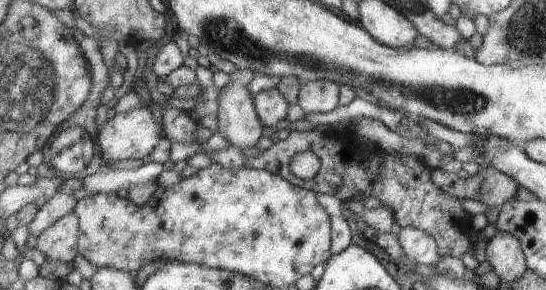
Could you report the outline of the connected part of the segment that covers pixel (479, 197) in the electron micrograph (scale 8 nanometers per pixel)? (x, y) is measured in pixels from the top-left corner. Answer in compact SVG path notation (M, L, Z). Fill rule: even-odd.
M493 166L481 168L477 175L460 179L456 172L448 172L440 167L432 169L432 181L447 195L456 198L471 198L488 206L502 208L514 200L520 183L513 176L499 171Z

